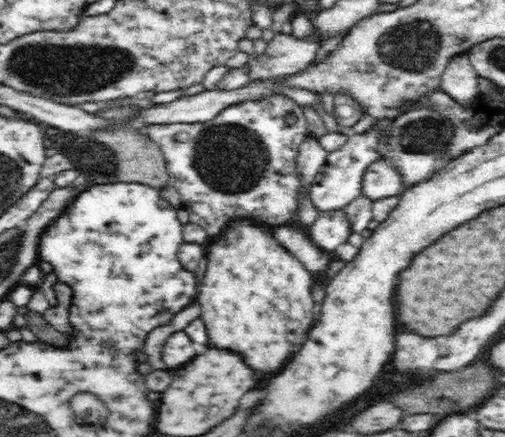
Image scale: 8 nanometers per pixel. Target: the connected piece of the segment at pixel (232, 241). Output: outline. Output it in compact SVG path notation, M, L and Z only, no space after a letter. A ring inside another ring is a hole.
M255 222L252 227L234 227L231 223L226 235L216 237L208 247L208 271L198 295L202 319L214 347L240 353L244 363L254 369L254 379L272 379L286 369L286 359L294 359L314 329L314 299L310 299L314 275L282 247L274 251L274 243L279 244L270 234L272 227ZM218 239L226 239L226 243L218 243Z

